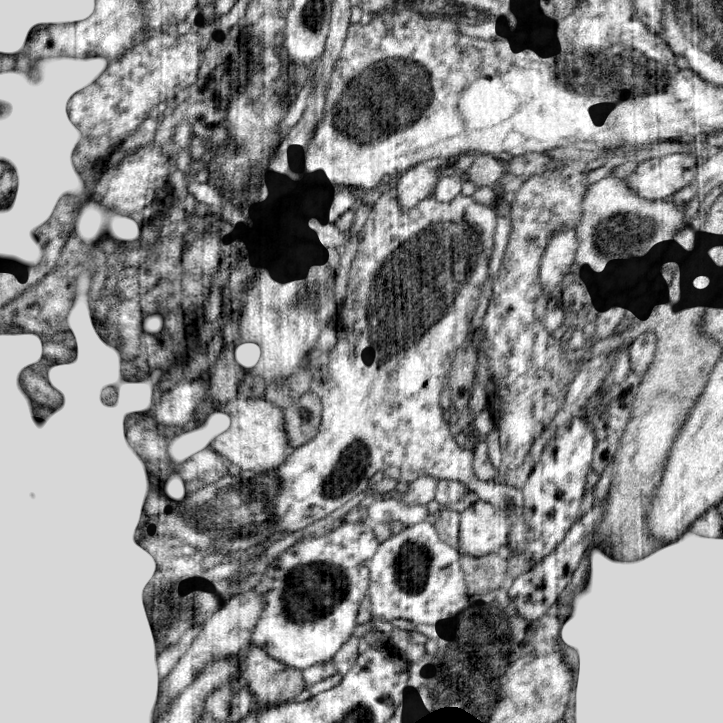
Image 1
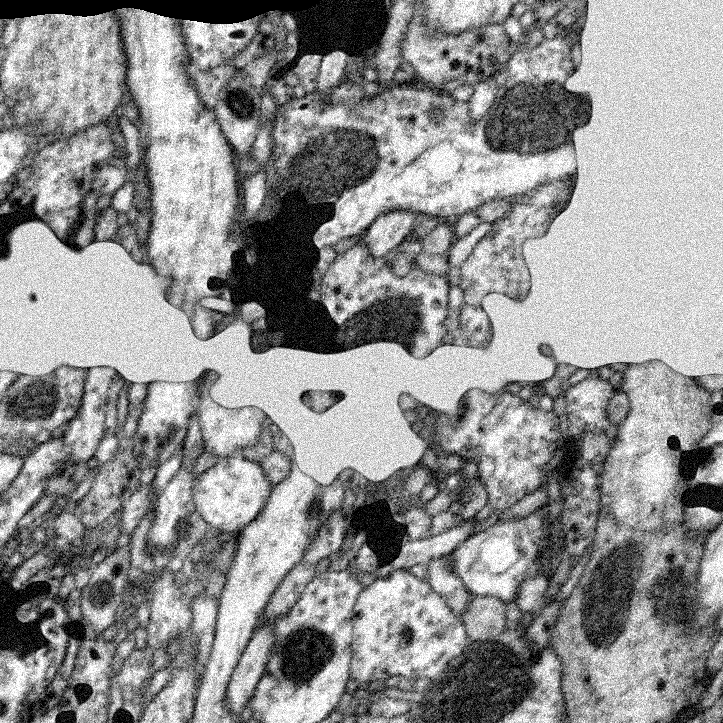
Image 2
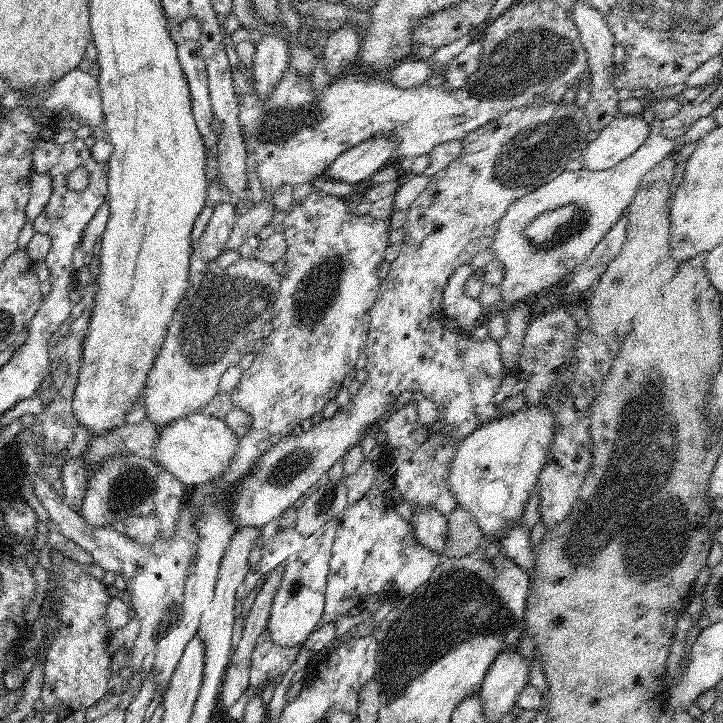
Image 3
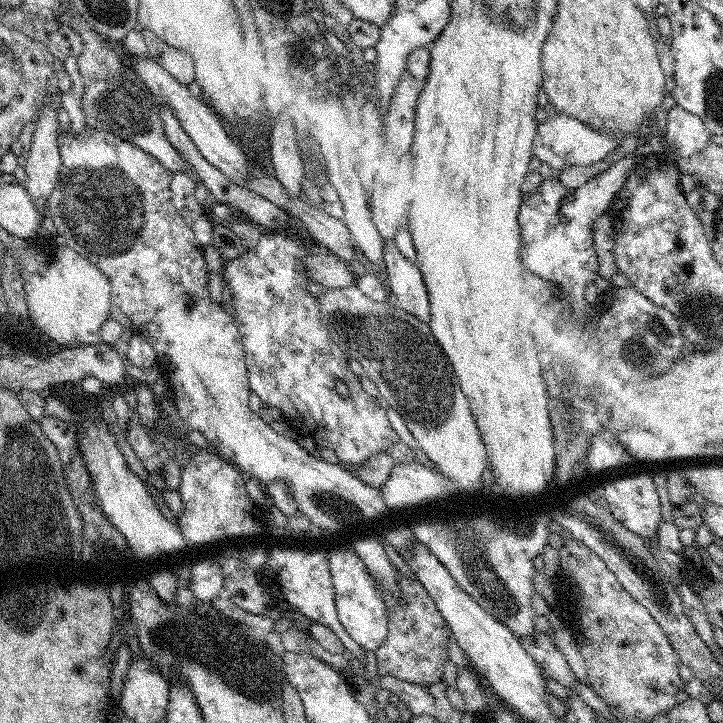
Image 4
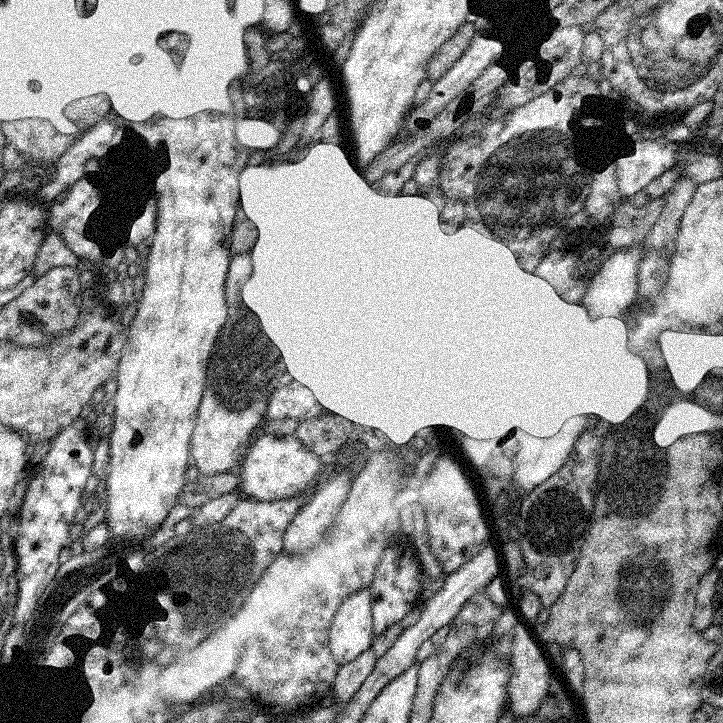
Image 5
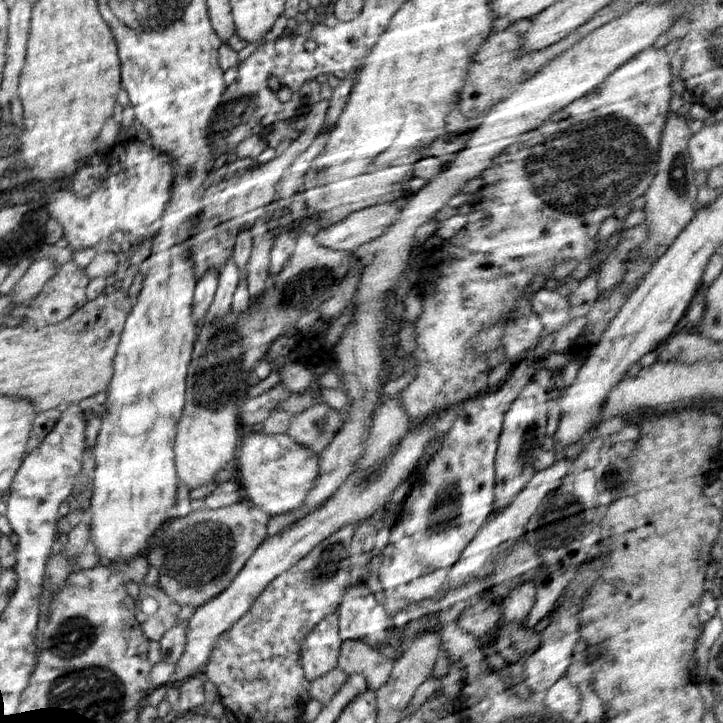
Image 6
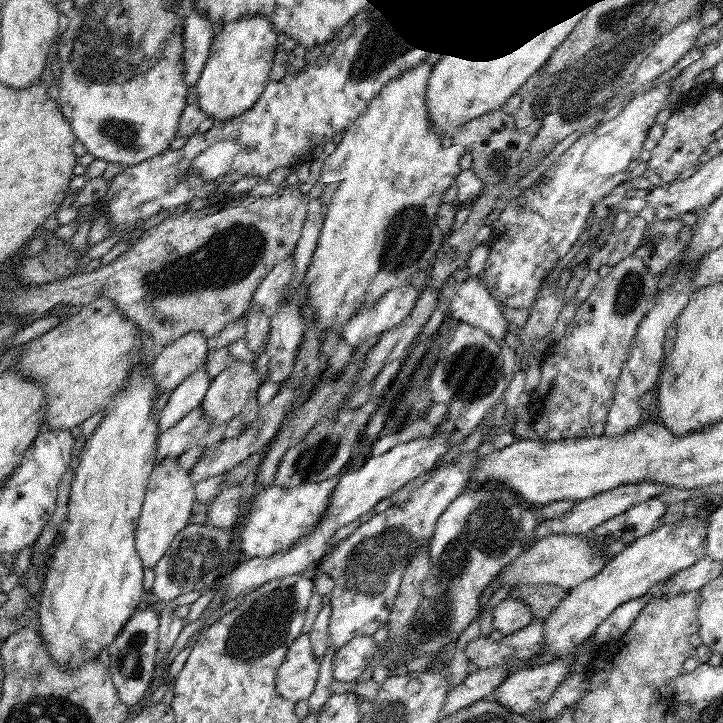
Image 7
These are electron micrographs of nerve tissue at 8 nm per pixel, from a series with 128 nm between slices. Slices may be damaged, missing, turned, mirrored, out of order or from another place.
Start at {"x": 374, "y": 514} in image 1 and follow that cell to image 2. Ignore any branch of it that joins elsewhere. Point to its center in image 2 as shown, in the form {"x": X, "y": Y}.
{"x": 415, "y": 552}

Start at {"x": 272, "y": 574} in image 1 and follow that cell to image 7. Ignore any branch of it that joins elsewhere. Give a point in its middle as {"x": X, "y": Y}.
{"x": 296, "y": 678}

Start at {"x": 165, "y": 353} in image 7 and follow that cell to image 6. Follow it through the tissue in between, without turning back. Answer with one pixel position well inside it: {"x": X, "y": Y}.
{"x": 205, "y": 291}

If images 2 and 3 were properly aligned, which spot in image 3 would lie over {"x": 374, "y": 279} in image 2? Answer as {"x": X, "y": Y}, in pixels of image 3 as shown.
{"x": 328, "y": 223}

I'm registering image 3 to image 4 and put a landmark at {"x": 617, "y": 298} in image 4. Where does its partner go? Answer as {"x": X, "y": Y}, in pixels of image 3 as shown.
{"x": 15, "y": 263}

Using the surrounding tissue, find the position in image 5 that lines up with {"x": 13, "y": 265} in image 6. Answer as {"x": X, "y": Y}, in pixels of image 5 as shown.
{"x": 2, "y": 272}

